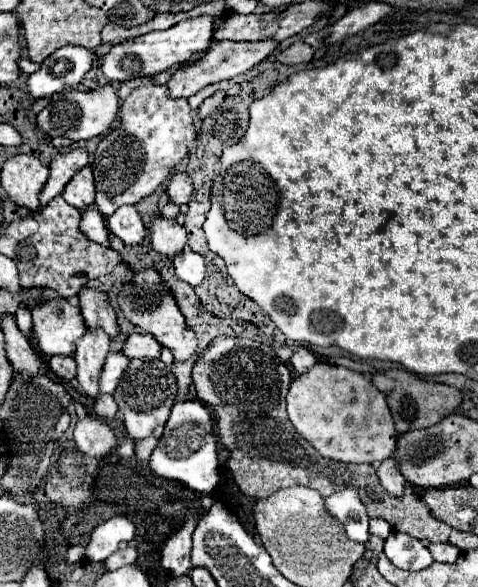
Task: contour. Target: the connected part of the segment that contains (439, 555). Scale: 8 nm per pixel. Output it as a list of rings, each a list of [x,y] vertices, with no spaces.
[[[430,543],[428,549],[434,561],[440,561],[440,563],[454,563],[456,557],[460,555],[460,549],[452,543]]]

